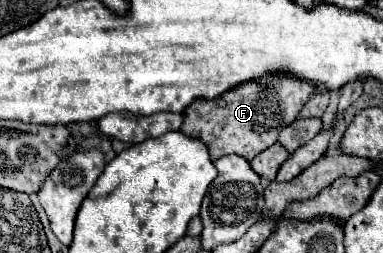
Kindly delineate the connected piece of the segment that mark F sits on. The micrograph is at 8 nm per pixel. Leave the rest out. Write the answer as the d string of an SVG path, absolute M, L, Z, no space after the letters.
M270 73L256 81L246 81L238 87L232 87L212 101L192 101L182 113L184 123L180 127L180 133L204 141L212 161L230 153L252 161L258 153L276 143L278 133L298 117L300 109L306 105L314 91L316 85L306 79L298 79L290 73Z

